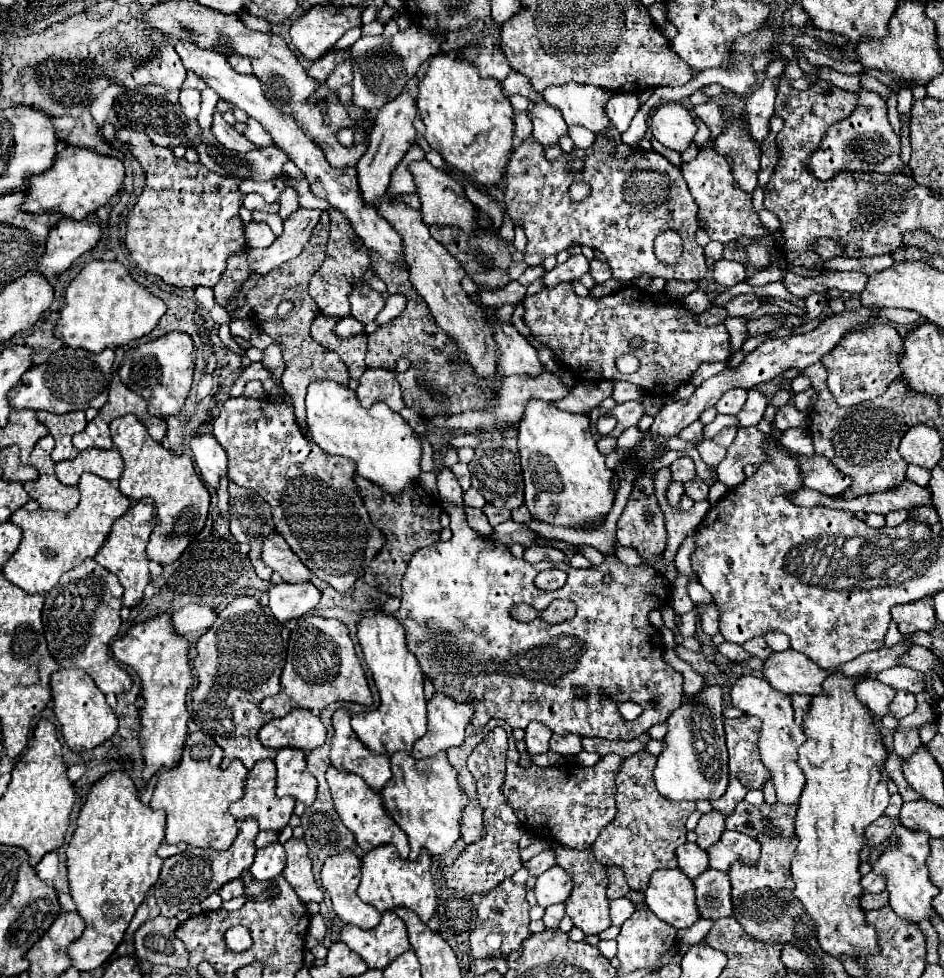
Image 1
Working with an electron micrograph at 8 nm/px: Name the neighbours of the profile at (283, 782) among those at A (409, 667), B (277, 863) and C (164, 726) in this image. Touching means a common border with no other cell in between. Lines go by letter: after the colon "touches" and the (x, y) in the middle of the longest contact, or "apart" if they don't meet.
A: apart
B: apart
C: apart

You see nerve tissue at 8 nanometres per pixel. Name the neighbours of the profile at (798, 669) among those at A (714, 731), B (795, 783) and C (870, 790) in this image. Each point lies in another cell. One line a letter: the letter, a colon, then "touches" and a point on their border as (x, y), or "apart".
A: apart
B: touches (775, 688)
C: touches (821, 685)

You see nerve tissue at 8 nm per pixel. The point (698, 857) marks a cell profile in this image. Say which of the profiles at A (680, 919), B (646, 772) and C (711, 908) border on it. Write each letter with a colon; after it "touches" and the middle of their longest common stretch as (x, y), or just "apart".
A: touches (684, 873)
B: touches (676, 855)
C: touches (700, 873)

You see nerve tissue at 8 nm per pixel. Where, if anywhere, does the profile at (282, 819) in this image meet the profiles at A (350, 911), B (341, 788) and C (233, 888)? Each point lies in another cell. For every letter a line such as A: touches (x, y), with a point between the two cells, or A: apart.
A: apart
B: apart
C: apart

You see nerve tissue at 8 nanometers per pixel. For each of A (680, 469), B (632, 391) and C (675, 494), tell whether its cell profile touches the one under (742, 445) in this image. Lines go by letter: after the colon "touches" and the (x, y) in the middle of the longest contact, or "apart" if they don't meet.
A: apart
B: apart
C: apart

